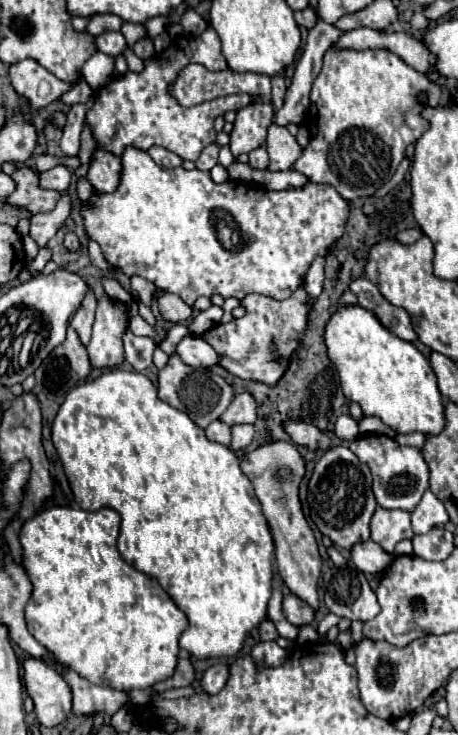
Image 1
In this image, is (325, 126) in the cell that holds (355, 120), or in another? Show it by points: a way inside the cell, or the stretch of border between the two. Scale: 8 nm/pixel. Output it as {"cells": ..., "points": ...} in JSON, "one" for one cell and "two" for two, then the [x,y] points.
{"cells":"one","points":[[339,125]]}

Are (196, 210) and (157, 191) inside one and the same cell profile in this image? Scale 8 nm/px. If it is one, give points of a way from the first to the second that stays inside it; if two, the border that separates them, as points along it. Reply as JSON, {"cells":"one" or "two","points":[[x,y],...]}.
{"cells":"one","points":[[177,196]]}

